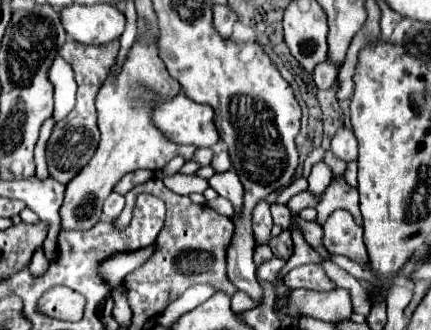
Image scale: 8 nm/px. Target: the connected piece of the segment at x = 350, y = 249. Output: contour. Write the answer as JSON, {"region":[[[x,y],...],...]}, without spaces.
{"region":[[[336,210],[334,214],[330,214],[322,230],[324,230],[324,246],[332,254],[344,254],[348,258],[354,258],[362,266],[368,264],[362,228],[354,222],[350,212]]]}

